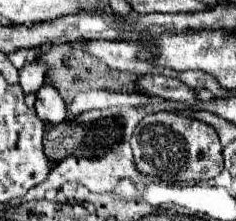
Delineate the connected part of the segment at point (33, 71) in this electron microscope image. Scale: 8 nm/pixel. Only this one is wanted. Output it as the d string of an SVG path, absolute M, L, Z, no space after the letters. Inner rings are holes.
M34 59L32 63L26 63L20 71L18 71L18 85L22 89L24 95L36 93L40 89L40 85L44 85L44 77L46 77L46 63L42 63L40 59Z

